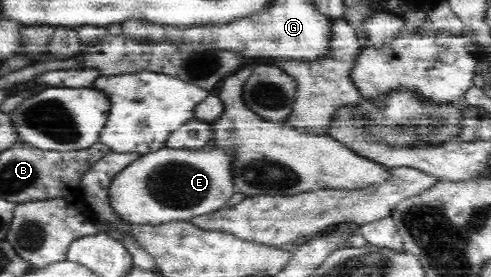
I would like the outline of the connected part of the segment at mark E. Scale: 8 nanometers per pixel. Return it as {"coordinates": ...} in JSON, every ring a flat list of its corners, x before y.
{"coordinates":[[210,146,200,148,200,150,164,147,140,155,112,179,110,188,108,188,111,210,123,222,132,225,157,225,178,220,189,221,190,218,220,210,236,192,234,179,232,179,234,159,234,154,230,153,230,150,214,149]]}

